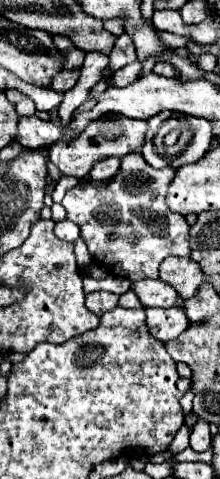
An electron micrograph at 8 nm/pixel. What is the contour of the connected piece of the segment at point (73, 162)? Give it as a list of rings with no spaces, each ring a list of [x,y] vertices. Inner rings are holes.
[[[117,114],[101,116],[101,120],[93,120],[93,124],[89,124],[89,128],[85,128],[85,132],[81,132],[81,136],[75,142],[51,144],[49,156],[51,156],[51,162],[61,170],[63,176],[85,178],[89,174],[89,170],[93,168],[93,164],[103,158],[109,158],[109,156],[121,158],[129,152],[139,152],[143,140],[145,140],[145,128],[147,128],[145,120],[129,120],[129,118],[117,116]]]

